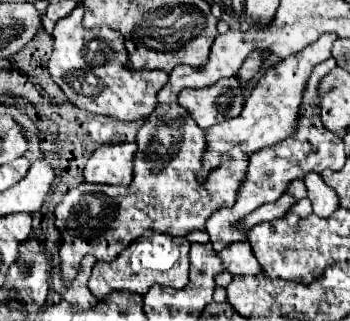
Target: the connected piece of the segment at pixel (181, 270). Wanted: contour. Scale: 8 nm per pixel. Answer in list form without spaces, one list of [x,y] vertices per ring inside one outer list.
[[[151,234],[141,238],[141,242],[125,248],[113,262],[97,262],[89,278],[91,294],[103,302],[111,292],[133,292],[145,296],[153,284],[169,288],[185,288],[189,282],[189,244],[177,246],[167,234]]]

